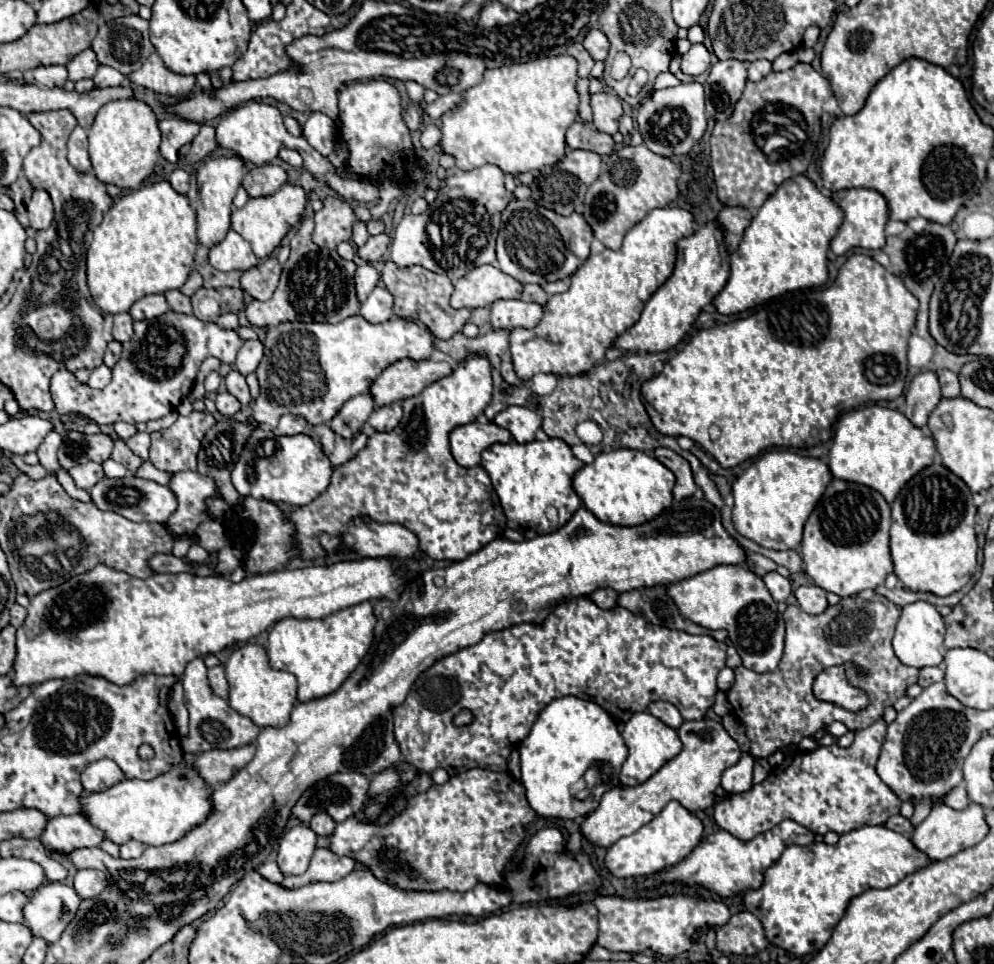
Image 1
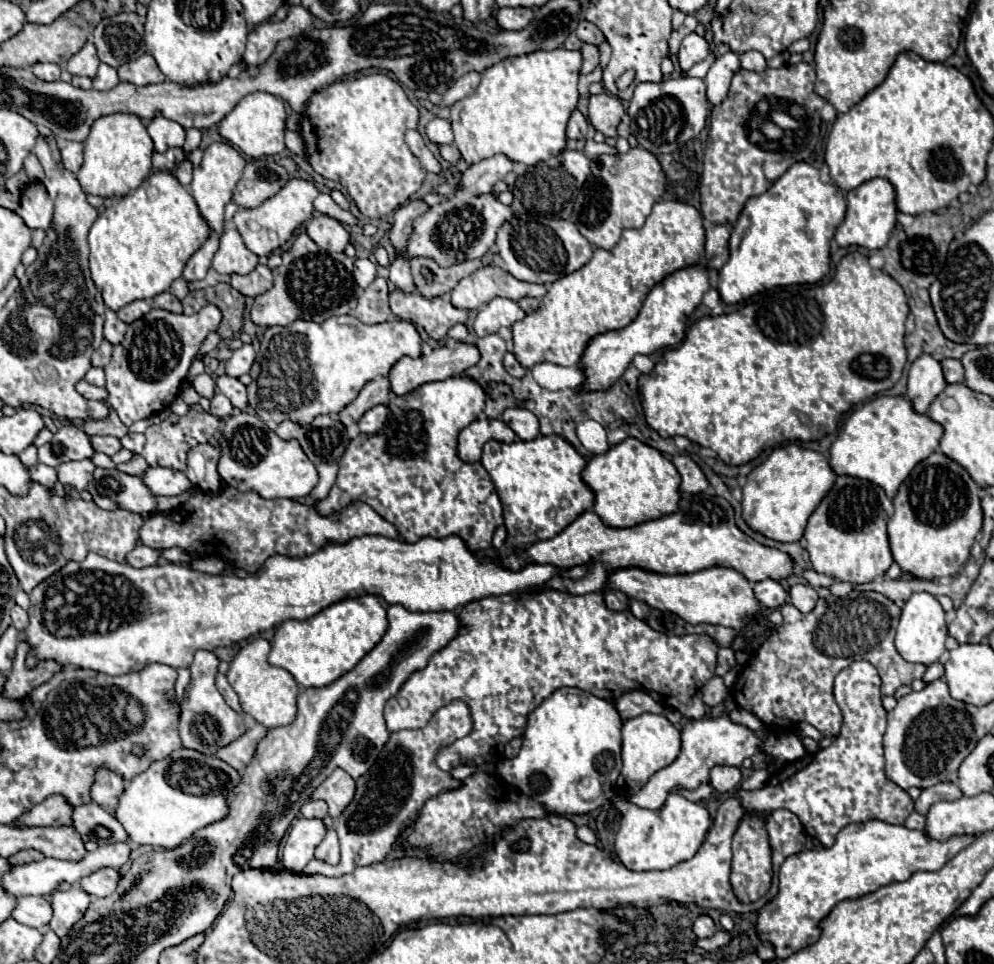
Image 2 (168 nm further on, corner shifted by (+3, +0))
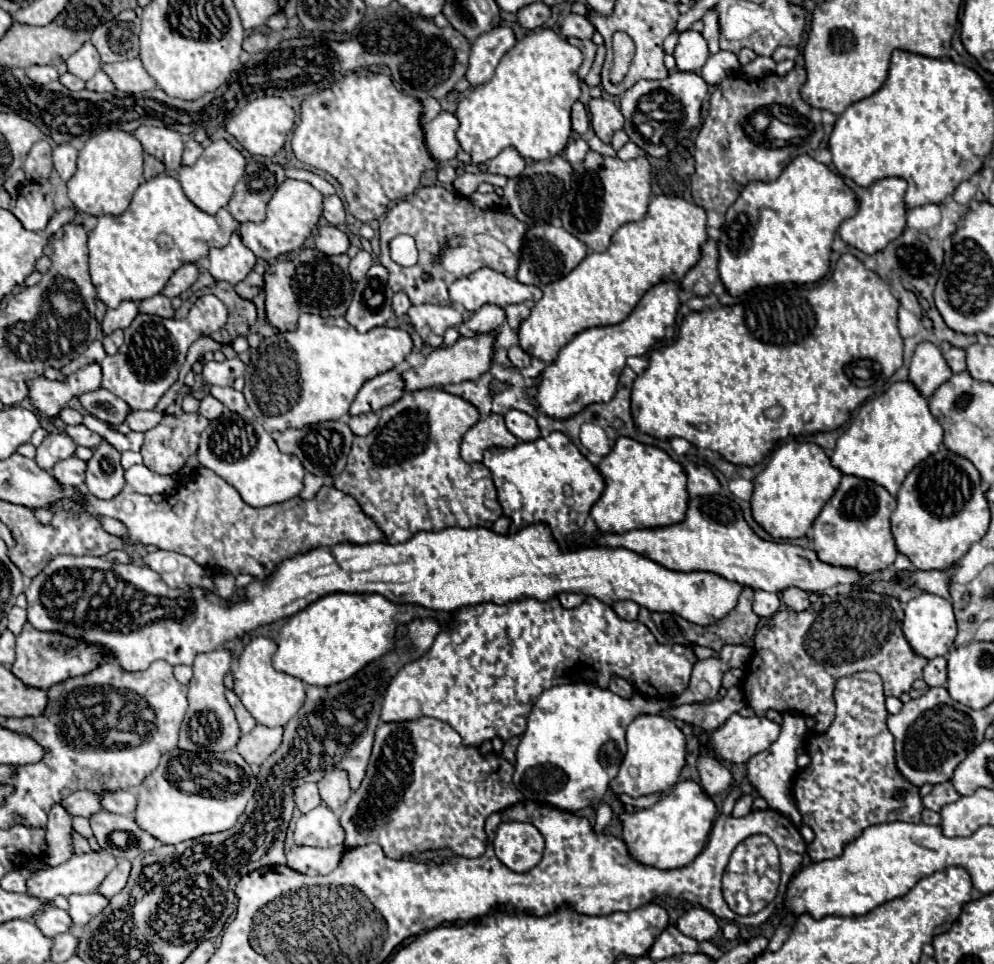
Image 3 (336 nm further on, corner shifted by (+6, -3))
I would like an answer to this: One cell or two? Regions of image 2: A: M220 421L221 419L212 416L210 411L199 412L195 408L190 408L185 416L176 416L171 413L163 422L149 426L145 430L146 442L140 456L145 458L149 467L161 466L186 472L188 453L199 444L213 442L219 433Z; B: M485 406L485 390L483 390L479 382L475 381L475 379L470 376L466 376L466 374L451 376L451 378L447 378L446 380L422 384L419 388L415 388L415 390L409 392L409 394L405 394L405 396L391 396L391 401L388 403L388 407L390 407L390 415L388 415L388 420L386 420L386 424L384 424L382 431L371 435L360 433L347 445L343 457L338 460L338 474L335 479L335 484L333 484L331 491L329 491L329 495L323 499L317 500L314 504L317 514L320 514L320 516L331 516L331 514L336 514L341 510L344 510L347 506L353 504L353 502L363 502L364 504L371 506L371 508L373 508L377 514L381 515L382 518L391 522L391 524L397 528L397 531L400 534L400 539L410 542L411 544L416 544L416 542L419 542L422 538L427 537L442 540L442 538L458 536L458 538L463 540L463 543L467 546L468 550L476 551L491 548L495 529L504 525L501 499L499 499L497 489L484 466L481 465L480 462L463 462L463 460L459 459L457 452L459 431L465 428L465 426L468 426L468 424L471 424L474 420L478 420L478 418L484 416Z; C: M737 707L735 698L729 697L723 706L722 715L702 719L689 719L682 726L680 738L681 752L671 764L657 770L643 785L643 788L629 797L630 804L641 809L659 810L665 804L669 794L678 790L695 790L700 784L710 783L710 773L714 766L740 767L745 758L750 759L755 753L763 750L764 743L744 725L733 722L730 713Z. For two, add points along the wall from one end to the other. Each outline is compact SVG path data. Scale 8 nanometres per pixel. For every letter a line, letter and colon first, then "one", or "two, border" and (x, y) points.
A: one
B: one
C: one

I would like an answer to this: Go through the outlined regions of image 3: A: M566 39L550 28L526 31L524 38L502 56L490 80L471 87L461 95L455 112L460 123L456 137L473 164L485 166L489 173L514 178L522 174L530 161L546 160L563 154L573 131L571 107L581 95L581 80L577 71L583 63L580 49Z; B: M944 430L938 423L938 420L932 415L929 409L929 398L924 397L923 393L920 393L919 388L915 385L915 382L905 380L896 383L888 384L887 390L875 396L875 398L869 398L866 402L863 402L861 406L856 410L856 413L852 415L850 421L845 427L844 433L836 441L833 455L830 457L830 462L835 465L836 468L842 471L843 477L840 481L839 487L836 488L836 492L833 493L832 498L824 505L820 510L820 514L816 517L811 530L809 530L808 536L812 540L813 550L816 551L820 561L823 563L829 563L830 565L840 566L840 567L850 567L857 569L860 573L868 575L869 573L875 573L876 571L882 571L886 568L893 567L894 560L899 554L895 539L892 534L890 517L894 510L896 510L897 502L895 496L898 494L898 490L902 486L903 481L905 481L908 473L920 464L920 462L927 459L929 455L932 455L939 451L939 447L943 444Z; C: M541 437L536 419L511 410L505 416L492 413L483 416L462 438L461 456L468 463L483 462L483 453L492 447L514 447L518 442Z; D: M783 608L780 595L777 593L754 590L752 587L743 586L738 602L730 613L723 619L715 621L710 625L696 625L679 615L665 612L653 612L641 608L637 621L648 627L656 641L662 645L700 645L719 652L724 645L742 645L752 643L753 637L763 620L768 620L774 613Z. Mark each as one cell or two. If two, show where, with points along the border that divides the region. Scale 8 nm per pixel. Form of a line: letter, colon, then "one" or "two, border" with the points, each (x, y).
A: two, border (529, 161), (513, 146), (508, 146), (491, 158), (485, 166)
B: two, border (843, 474), (853, 474), (861, 478), (873, 480), (881, 484), (894, 496)
C: two, border (504, 416), (505, 427), (519, 441)
D: two, border (755, 590), (752, 609), (763, 619)

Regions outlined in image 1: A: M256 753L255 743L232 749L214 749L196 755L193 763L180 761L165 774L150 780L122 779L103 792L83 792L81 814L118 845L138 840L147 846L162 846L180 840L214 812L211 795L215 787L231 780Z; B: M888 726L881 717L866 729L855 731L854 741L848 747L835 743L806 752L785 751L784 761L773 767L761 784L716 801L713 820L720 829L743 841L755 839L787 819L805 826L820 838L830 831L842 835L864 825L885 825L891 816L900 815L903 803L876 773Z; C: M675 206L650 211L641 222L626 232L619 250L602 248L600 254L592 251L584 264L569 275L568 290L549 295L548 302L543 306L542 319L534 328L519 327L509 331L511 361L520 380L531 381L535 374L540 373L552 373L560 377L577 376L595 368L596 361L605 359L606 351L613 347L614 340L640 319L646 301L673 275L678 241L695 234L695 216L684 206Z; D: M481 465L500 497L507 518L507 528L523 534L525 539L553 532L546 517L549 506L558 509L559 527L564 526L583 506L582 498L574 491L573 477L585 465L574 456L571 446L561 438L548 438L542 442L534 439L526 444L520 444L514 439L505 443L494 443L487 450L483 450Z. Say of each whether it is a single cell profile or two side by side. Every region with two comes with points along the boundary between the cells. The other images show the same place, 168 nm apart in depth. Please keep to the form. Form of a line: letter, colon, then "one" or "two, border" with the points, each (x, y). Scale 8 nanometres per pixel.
A: two, border (194, 763), (199, 775), (214, 787)
B: one
C: one
D: one

